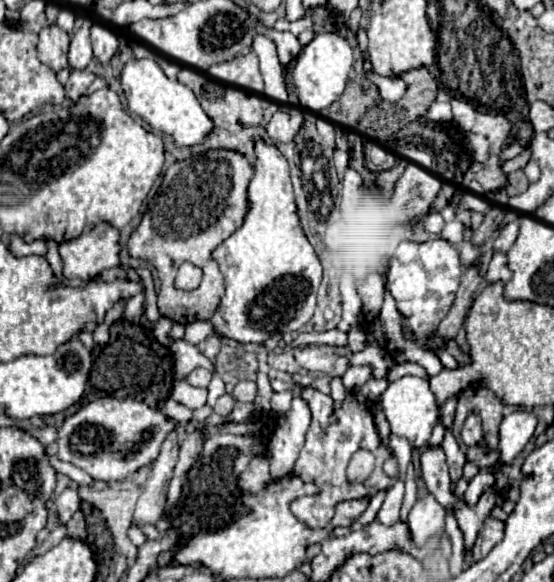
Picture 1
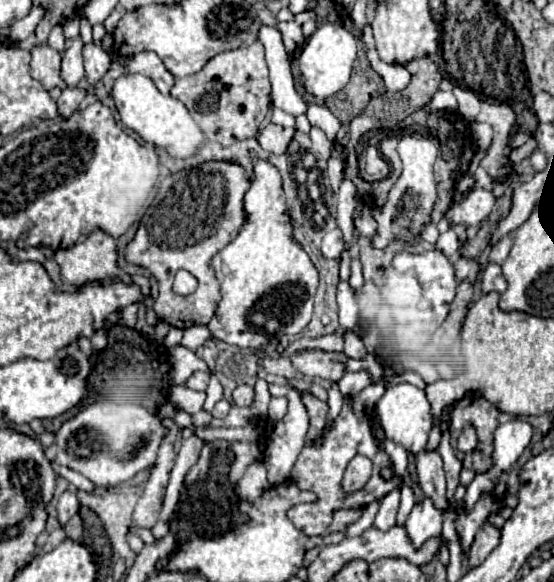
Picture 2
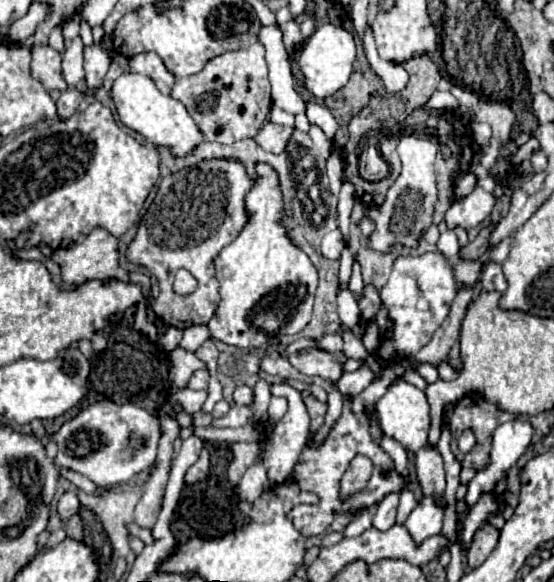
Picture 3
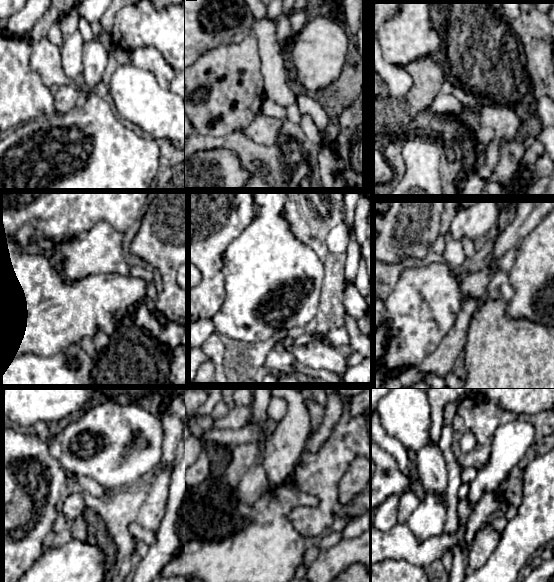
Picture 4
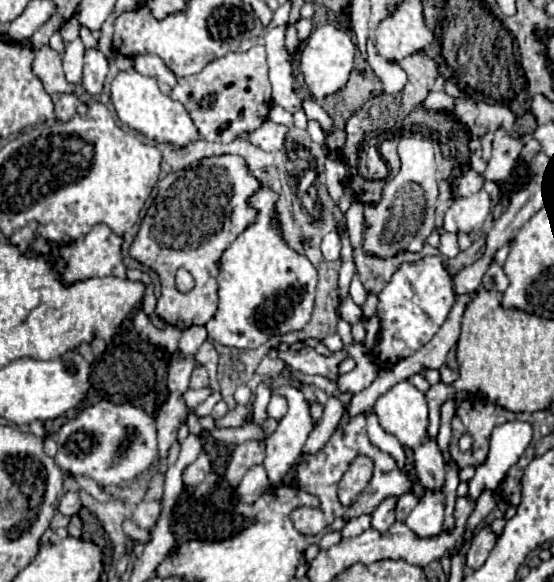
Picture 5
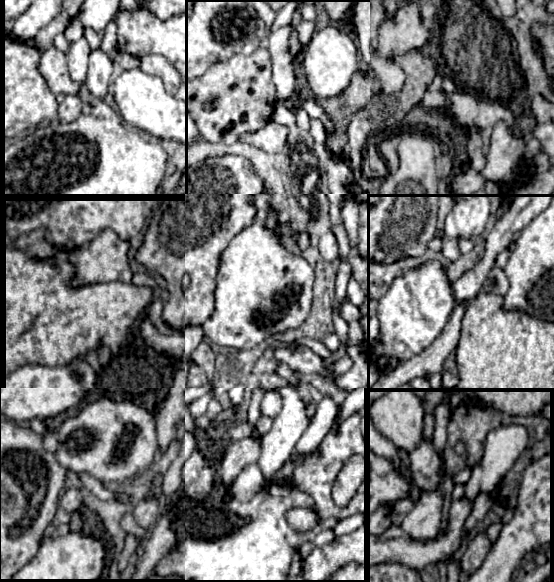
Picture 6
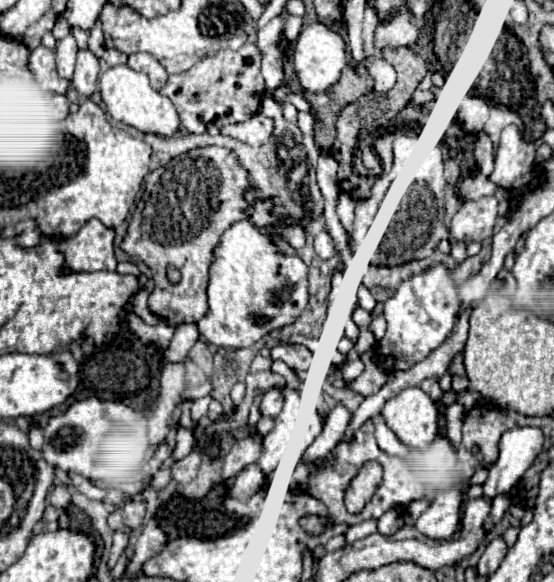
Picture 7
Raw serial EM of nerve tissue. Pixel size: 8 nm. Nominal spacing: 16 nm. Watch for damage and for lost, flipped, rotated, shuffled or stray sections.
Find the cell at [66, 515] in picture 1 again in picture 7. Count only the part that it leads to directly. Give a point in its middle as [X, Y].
[61, 497]

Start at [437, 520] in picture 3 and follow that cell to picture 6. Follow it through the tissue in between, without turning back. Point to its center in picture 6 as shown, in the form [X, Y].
[424, 523]

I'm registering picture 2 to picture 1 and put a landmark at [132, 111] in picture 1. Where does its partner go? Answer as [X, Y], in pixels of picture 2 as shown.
[125, 125]

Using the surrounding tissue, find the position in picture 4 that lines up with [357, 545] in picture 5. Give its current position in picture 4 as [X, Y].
[357, 546]

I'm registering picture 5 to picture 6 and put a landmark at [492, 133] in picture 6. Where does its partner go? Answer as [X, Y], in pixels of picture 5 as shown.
[492, 134]

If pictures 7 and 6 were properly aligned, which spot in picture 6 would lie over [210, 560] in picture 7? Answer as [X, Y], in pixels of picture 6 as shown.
[213, 562]

